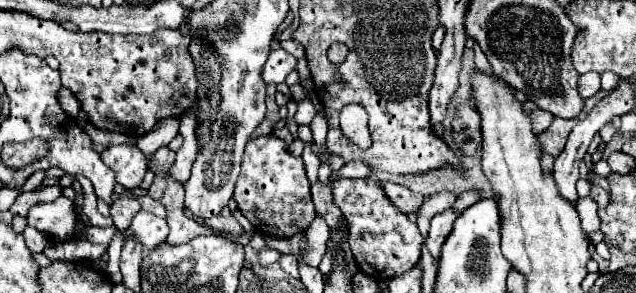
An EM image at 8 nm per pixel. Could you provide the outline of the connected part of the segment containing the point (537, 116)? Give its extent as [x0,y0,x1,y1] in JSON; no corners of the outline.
[525,101,553,135]

